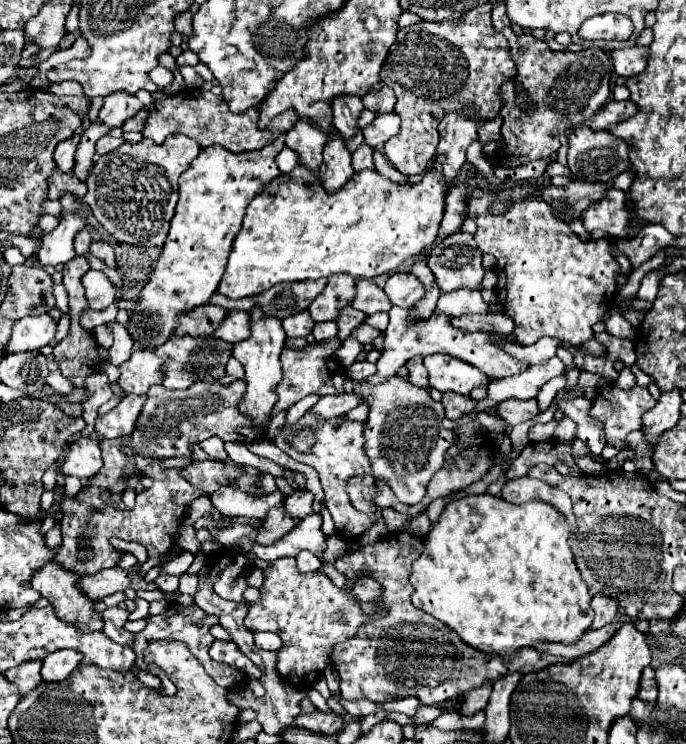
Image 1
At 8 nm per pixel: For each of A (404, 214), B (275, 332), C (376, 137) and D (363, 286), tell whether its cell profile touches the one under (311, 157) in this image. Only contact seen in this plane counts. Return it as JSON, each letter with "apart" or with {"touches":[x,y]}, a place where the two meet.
{"A":{"touches":[308,166]},"B":"apart","C":"apart","D":"apart"}

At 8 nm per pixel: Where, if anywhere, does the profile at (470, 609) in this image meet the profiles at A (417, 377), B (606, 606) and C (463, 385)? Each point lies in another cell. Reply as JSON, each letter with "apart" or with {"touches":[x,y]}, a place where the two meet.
{"A":"apart","B":{"touches":[592,611]},"C":"apart"}

